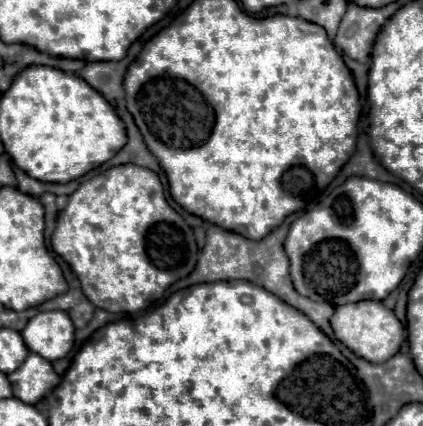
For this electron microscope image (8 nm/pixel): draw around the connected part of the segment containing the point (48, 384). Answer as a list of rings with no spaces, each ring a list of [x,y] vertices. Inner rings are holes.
[[[30,353],[24,365],[8,375],[14,397],[28,405],[36,405],[48,391],[60,383],[60,375],[54,371],[52,363],[38,353]]]

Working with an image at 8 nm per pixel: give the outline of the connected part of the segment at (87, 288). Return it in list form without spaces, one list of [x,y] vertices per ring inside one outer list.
[[[118,165],[118,167],[112,167],[108,169],[106,173],[102,175],[96,175],[92,179],[86,179],[70,197],[68,197],[68,205],[62,209],[62,213],[58,215],[58,223],[56,223],[56,229],[52,233],[52,249],[72,267],[72,271],[78,275],[80,283],[82,283],[82,291],[84,295],[90,299],[90,303],[94,303],[96,307],[100,309],[106,309],[110,313],[136,313],[140,309],[148,309],[156,299],[162,297],[162,293],[172,285],[176,283],[178,279],[186,277],[188,273],[192,273],[192,269],[196,267],[196,261],[198,261],[198,245],[196,245],[196,239],[194,239],[194,233],[192,229],[188,227],[188,223],[168,205],[166,197],[164,197],[164,187],[158,179],[158,175],[146,167],[140,167],[140,165]]]

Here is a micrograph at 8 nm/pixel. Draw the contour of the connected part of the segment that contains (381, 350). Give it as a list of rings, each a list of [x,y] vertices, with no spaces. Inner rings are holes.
[[[358,301],[358,303],[352,303],[352,305],[336,307],[330,323],[332,323],[336,339],[342,341],[358,357],[362,357],[362,359],[366,359],[370,363],[388,361],[392,355],[398,353],[398,349],[400,349],[400,345],[404,341],[402,323],[380,301]]]

